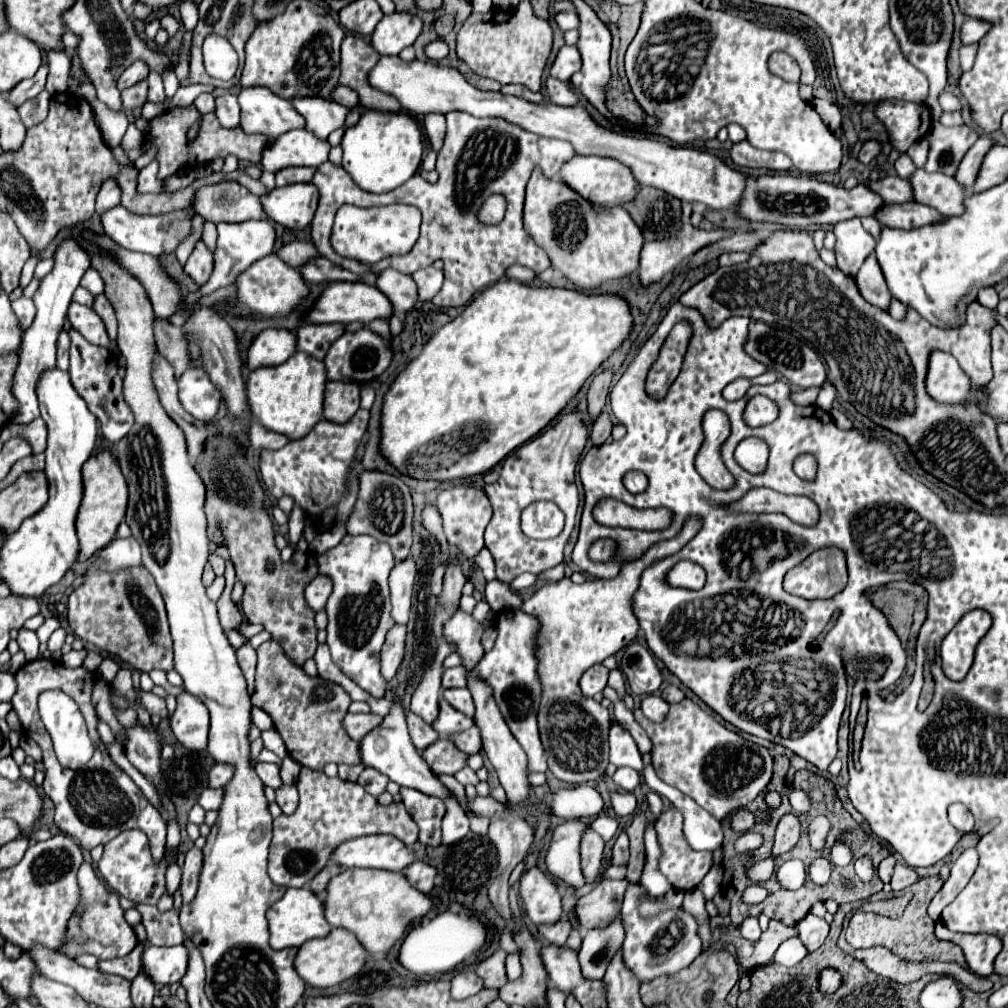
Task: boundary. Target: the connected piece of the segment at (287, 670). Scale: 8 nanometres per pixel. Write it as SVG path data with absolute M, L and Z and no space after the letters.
M265 641L257 649L257 673L253 705L261 707L271 719L277 733L283 737L289 755L309 769L323 769L327 763L357 765L359 743L351 741L341 727L341 721L351 703L349 695L335 683L323 679L311 679L303 669L295 667L275 641Z

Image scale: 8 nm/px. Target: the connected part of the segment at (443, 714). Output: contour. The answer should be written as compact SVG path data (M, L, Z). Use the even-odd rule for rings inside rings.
M439 699L439 717L433 723L439 737L451 737L451 735L463 733L471 725L473 725L473 719L469 719L467 715L455 711L445 699Z

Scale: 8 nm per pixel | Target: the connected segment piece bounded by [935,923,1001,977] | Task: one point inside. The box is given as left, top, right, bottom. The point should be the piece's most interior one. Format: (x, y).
(980, 949)

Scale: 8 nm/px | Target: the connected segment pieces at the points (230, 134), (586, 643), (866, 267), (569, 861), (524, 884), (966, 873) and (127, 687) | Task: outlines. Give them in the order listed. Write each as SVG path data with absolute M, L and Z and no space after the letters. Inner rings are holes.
M193 105L189 107L173 107L161 115L157 115L155 119L149 121L149 129L145 133L145 143L143 149L133 151L131 155L139 155L143 153L149 145L157 145L159 153L157 153L157 161L159 161L159 173L157 179L167 179L183 169L195 169L201 167L205 163L211 163L217 157L227 157L227 155L235 155L241 161L249 161L259 165L259 155L261 155L261 145L267 143L267 137L263 135L247 135L241 127L235 129L225 129L221 127L221 123L215 119L215 113L207 113L201 115ZM201 121L201 129L197 133L195 139L189 139L187 133L191 129L193 123Z
M689 519L683 531L675 539L653 545L639 561L623 565L615 579L593 579L593 581L575 584L570 578L564 577L558 582L543 585L529 599L523 601L521 609L539 617L541 621L541 637L539 637L541 647L537 653L539 655L539 679L543 685L543 697L539 705L539 731L541 731L541 741L543 741L549 771L557 779L569 785L581 785L581 783L591 783L605 773L605 767L609 765L607 761L609 757L607 753L607 709L601 707L601 703L589 697L583 697L583 693L579 691L579 675L583 675L587 667L595 663L603 663L607 657L615 655L617 651L627 647L637 637L639 621L633 613L633 597L635 597L635 589L639 587L641 573L647 567L651 567L651 563L657 563L659 559L665 559L667 555L675 555L675 551L683 549L689 543L689 539L697 533L699 525L701 523L697 519Z
M873 253L865 259L863 267L855 275L855 283L857 283L859 293L863 295L865 301L869 301L871 305L881 307L881 309L889 307L891 293L889 293L889 289L885 285L883 273L879 271L879 263L877 263L877 259L875 259Z
M565 821L557 825L545 857L549 873L577 889L586 884L580 865L579 841L587 827L589 823L583 821Z
M537 867L521 875L519 895L523 899L523 909L535 927L553 925L563 917L563 905L557 885Z
M965 849L959 859L953 863L951 867L951 875L945 881L945 885L941 887L941 891L933 897L931 905L929 905L929 915L933 921L939 921L941 911L945 905L949 905L965 887L965 883L971 879L971 875L977 869L977 851L975 849Z
M123 667L123 669L117 673L117 677L113 679L111 685L113 685L113 689L115 689L117 693L125 695L125 697L131 701L131 705L133 705L135 693L133 693L133 685L131 685L131 669L129 669L129 667Z

